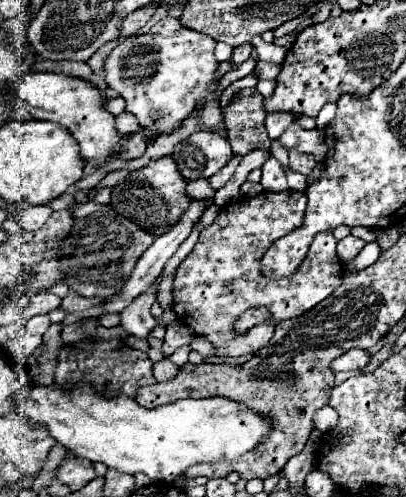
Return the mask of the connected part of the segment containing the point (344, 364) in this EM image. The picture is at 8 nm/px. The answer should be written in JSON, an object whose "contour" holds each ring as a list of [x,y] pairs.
{"contour":[[[355,348],[343,356],[339,356],[337,360],[333,360],[333,372],[341,372],[341,370],[363,370],[365,366],[369,366],[371,362],[371,354],[367,350]]]}

